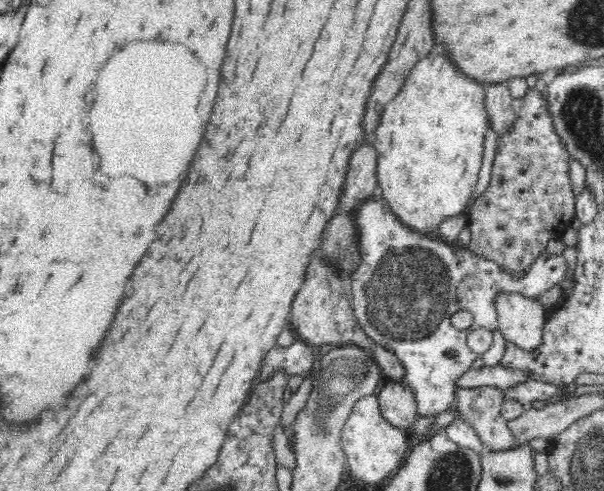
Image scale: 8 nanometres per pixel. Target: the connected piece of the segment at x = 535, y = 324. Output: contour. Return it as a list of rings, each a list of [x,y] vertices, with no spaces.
[[[500,290],[494,296],[494,307],[498,328],[505,339],[514,341],[525,350],[533,350],[533,347],[540,344],[546,309],[536,299],[525,297],[520,292]]]

